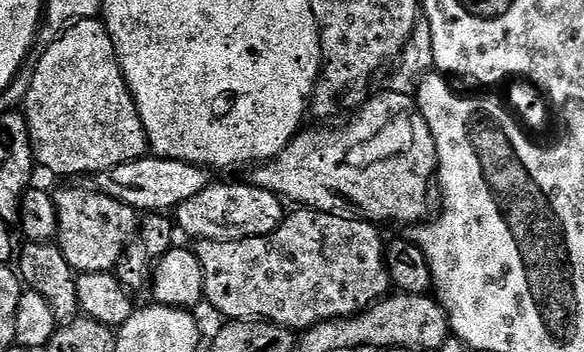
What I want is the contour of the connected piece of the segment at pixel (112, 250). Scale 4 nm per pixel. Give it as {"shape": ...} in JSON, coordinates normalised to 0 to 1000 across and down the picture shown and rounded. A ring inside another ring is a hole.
{"shape":[[[123,526],[118,537],[94,540],[92,557],[99,605],[94,682],[118,759],[132,778],[197,767],[216,702],[231,676],[236,648],[235,597],[163,531],[142,537],[137,526]]]}

